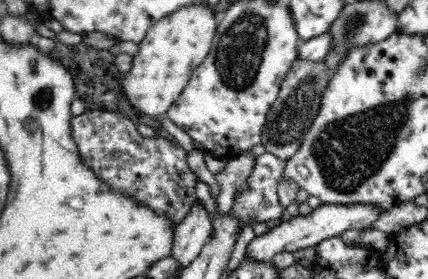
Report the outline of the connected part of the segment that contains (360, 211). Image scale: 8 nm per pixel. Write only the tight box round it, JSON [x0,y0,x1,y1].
[245,203,385,263]

